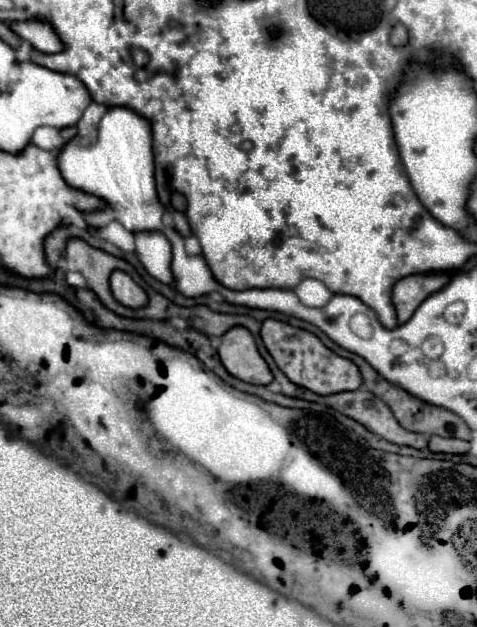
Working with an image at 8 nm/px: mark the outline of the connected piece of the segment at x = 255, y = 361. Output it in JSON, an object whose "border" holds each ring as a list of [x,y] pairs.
{"border":[[[245,327],[229,329],[221,337],[217,351],[221,363],[233,377],[253,385],[269,385],[273,381],[273,375],[265,359],[259,355],[255,339],[249,333],[249,329]]]}

